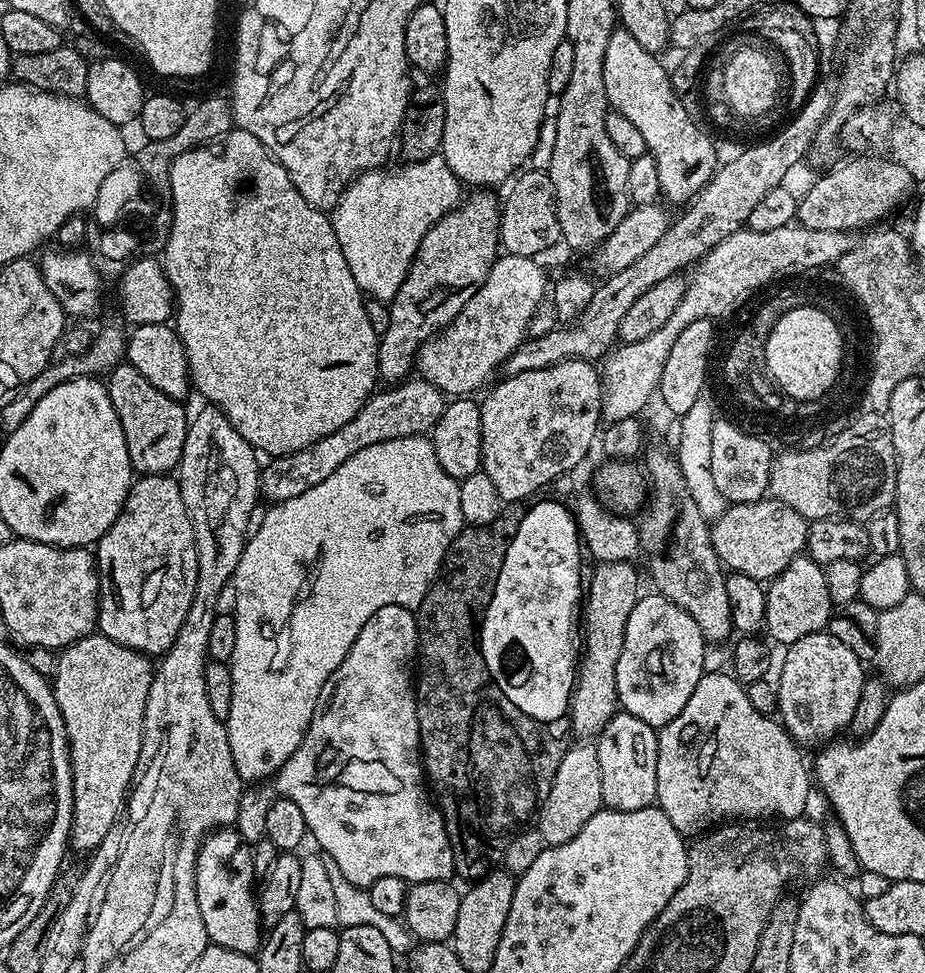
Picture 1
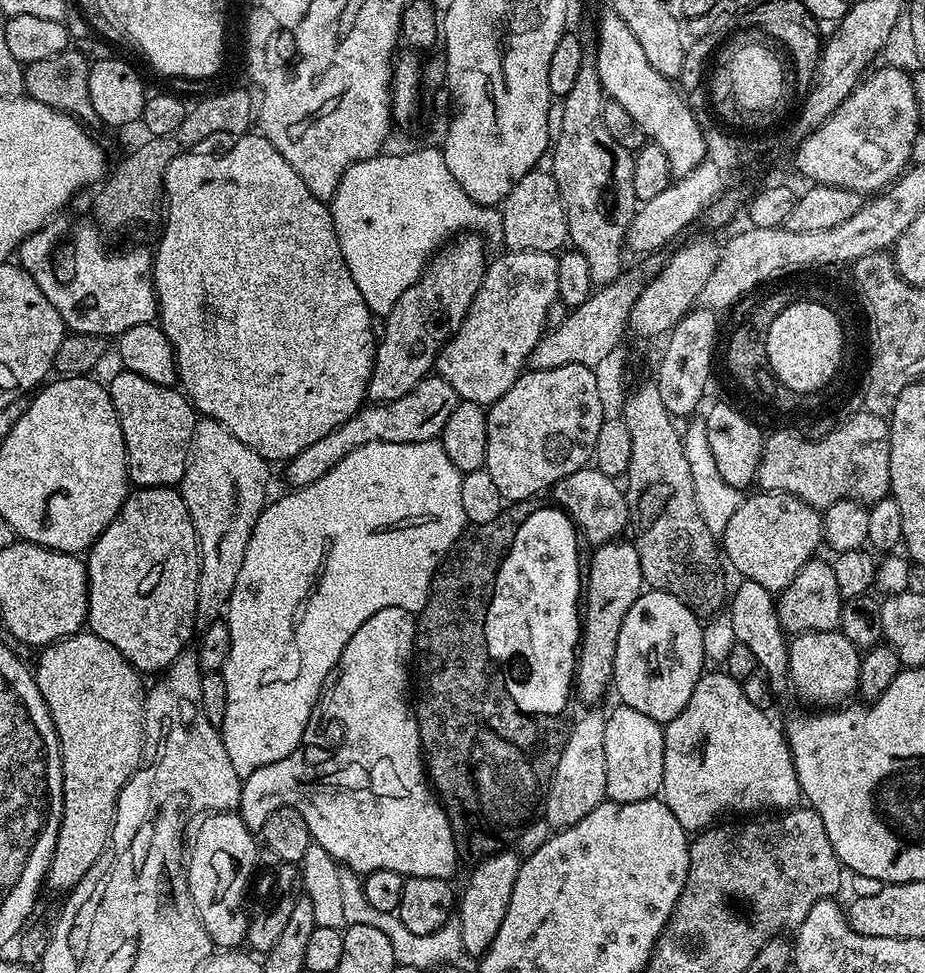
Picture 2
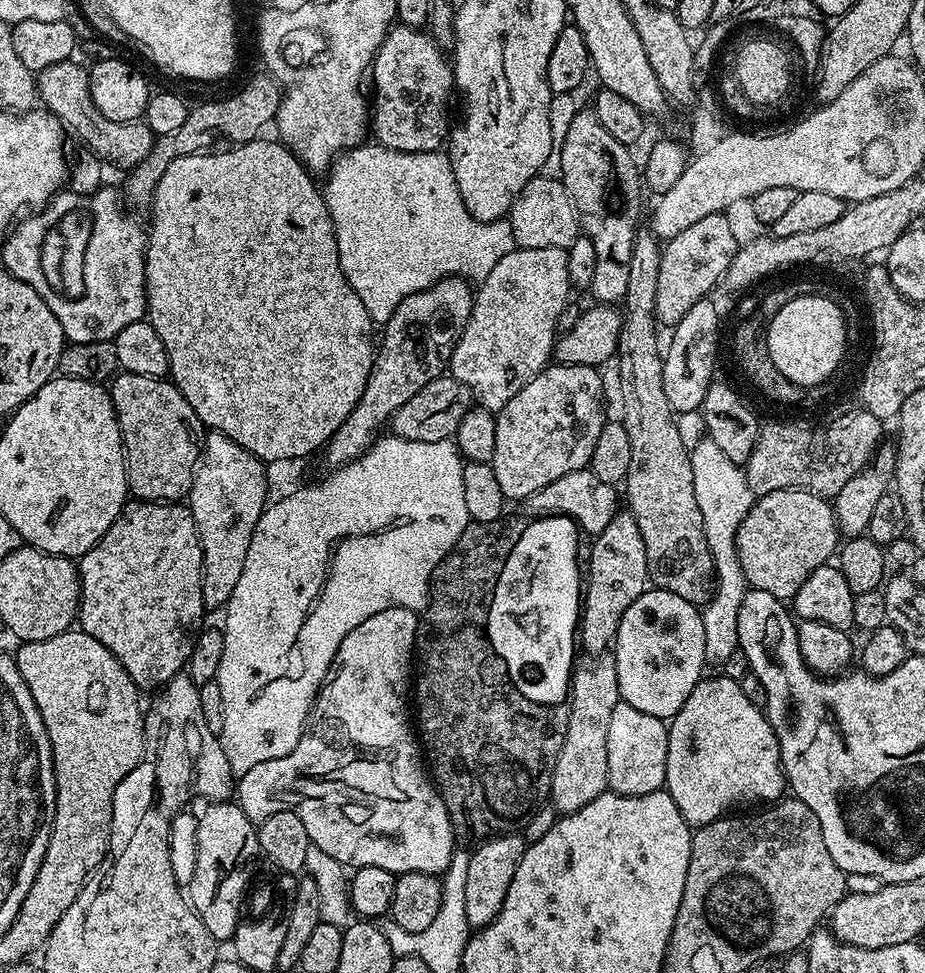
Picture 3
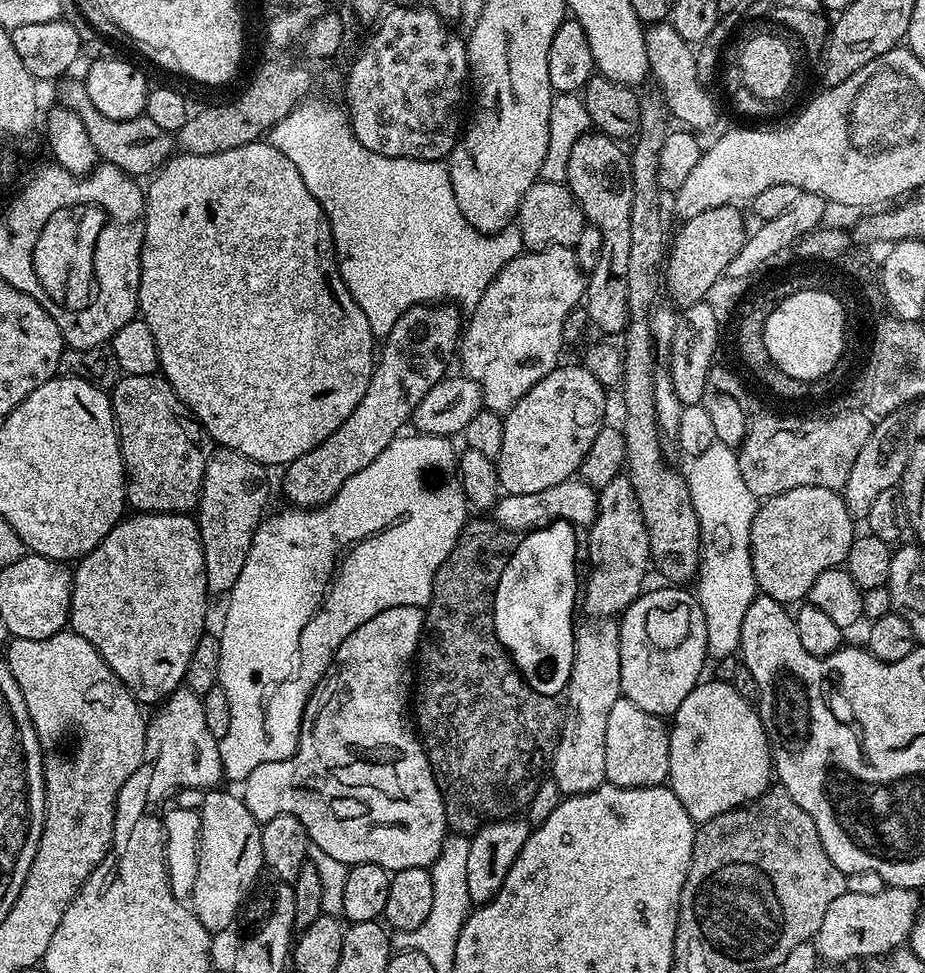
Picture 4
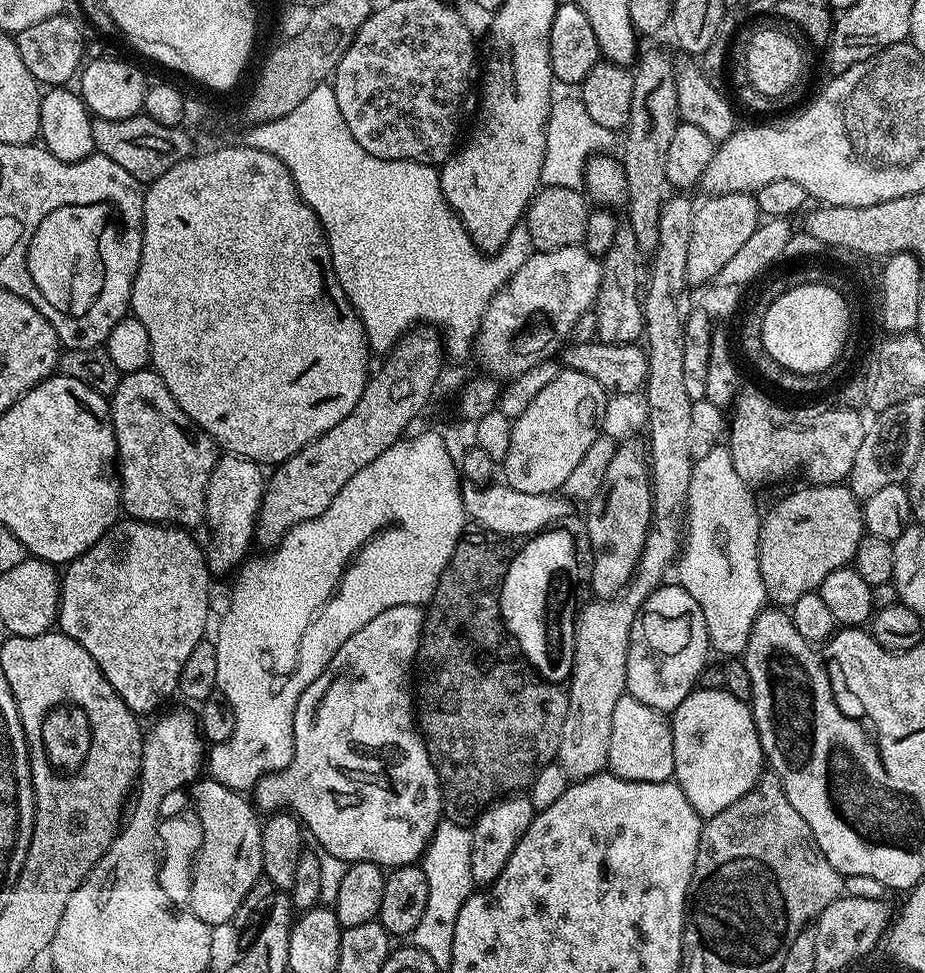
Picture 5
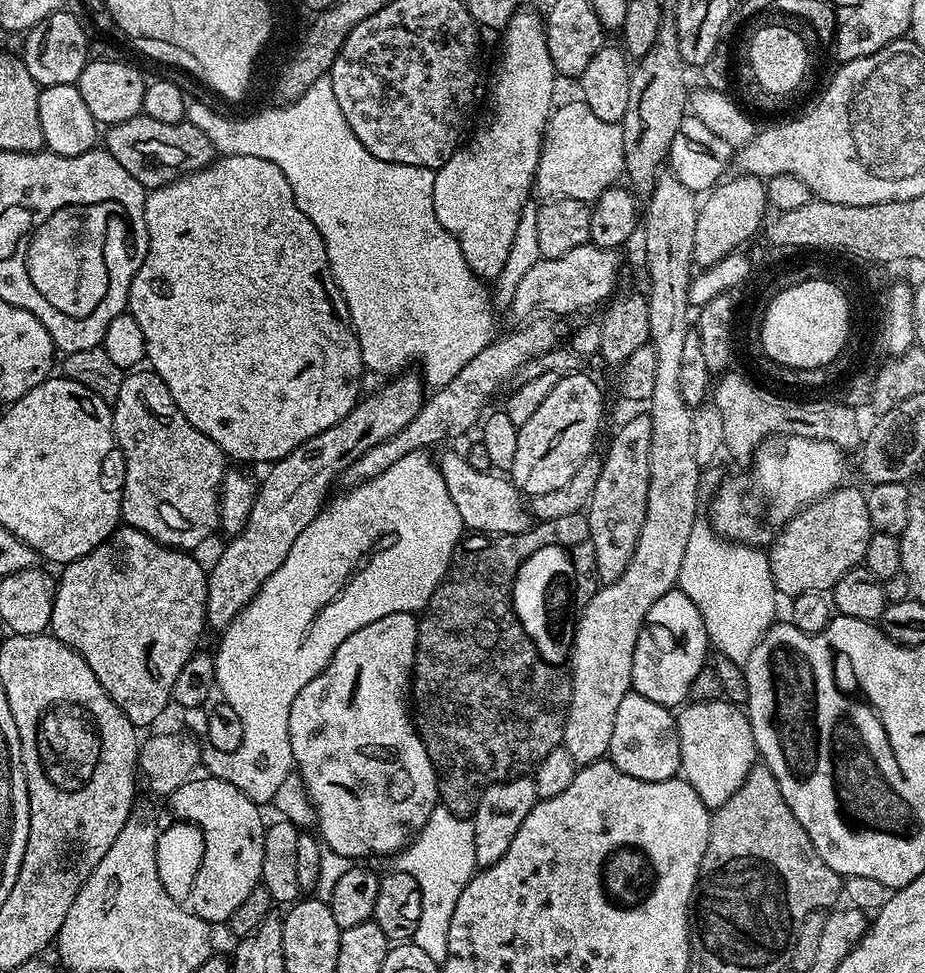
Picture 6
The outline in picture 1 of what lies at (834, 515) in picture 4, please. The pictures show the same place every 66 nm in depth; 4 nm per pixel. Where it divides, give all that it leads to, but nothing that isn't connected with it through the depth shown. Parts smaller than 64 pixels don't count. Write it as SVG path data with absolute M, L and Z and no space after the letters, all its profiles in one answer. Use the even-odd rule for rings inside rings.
M765 498L745 504L728 504L711 525L712 545L721 564L761 582L771 582L793 558L808 547L809 521L786 502Z

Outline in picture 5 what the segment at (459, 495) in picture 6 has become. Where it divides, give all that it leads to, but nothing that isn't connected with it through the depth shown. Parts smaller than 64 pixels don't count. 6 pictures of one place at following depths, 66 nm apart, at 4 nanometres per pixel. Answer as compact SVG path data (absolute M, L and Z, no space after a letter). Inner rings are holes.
M489 482L483 486L465 483L464 510L469 521L481 524L493 537L520 536L531 538L553 526L559 525L574 512L573 505L563 495L547 492L546 494L522 494L514 490L507 482Z

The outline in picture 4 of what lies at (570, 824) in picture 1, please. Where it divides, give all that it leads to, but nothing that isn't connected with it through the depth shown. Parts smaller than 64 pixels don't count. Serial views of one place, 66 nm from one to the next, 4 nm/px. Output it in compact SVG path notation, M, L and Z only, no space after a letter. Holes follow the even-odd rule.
M600 618L595 622L588 622L592 624L584 624L582 623L575 629L576 633L576 653L574 654L574 663L572 664L572 673L570 674L570 678L568 679L568 687L566 689L566 711L564 714L564 725L562 726L562 730L560 731L560 741L558 742L558 746L556 747L556 757L553 758L552 763L550 765L550 776L551 779L556 781L556 784L559 786L561 793L564 796L580 796L583 792L589 792L590 790L594 790L595 788L599 788L601 784L605 783L604 775L606 774L606 718L610 714L610 709L613 708L614 702L618 702L622 698L622 693L620 691L620 630L619 627L611 619L608 618Z

